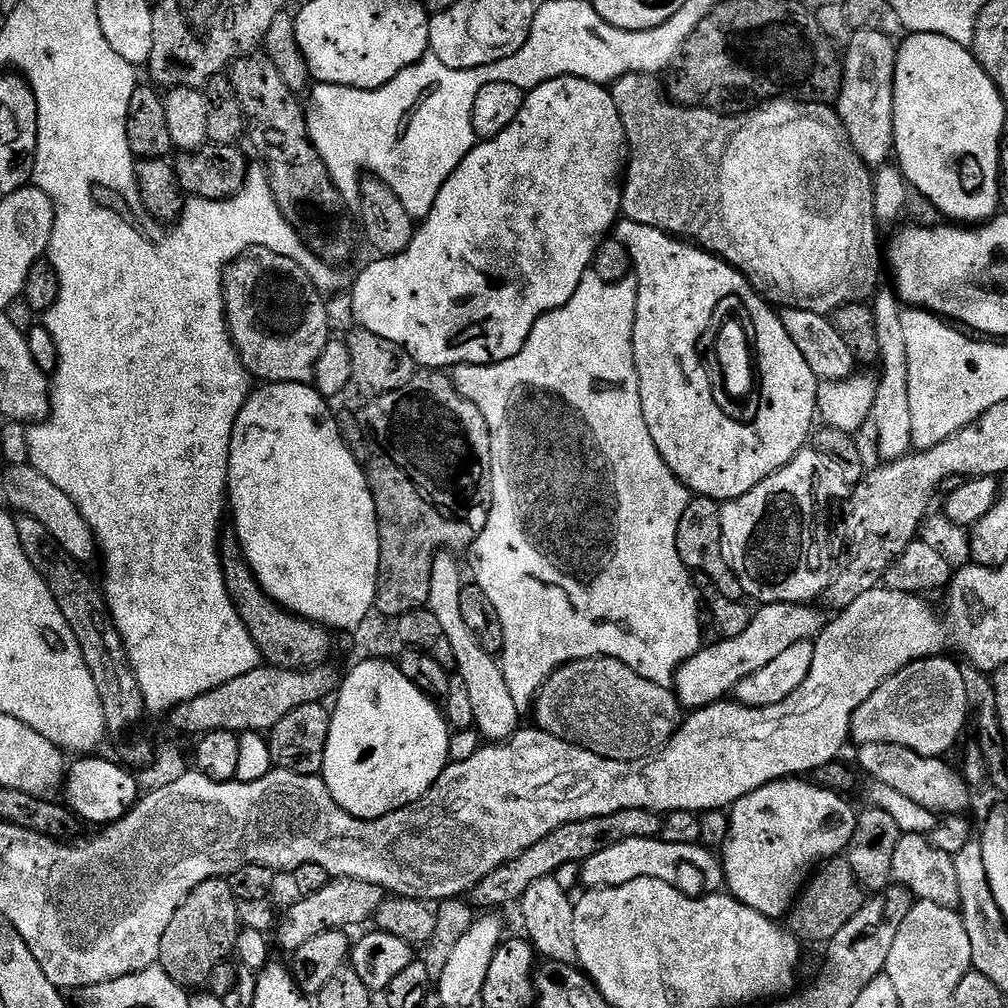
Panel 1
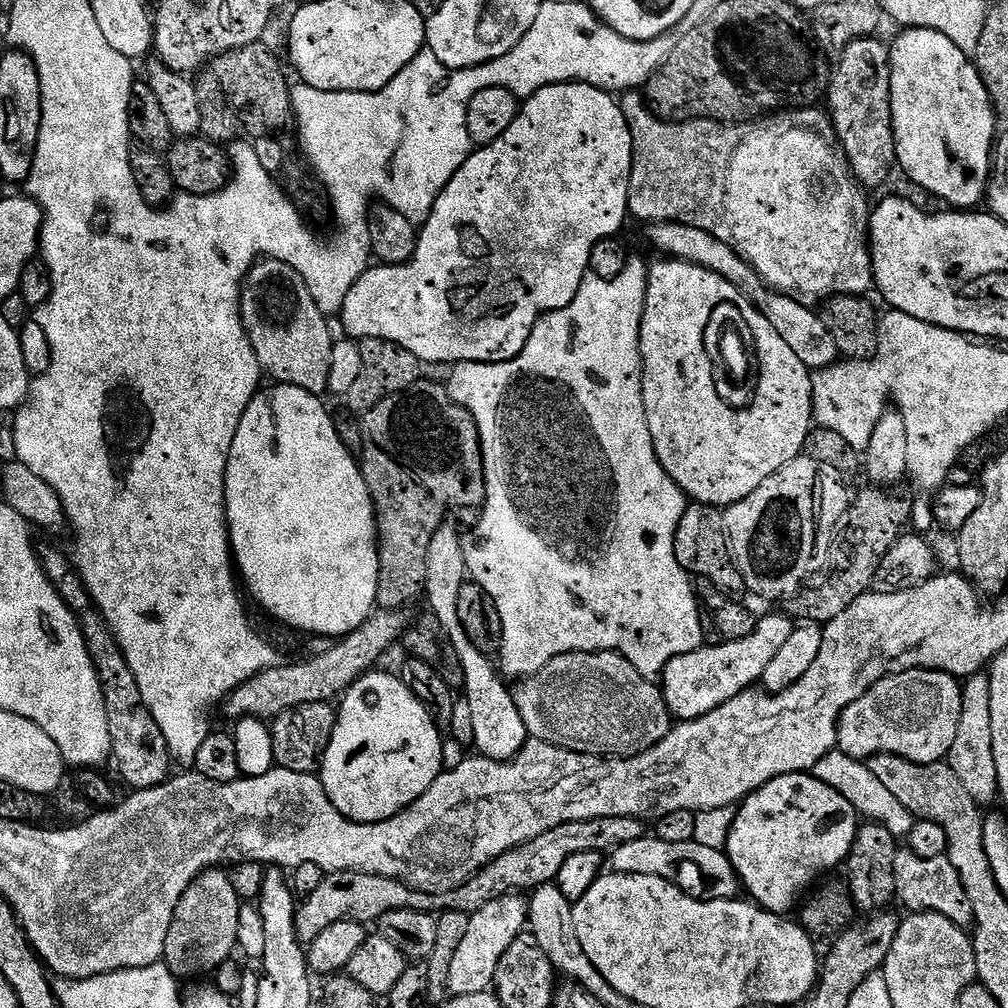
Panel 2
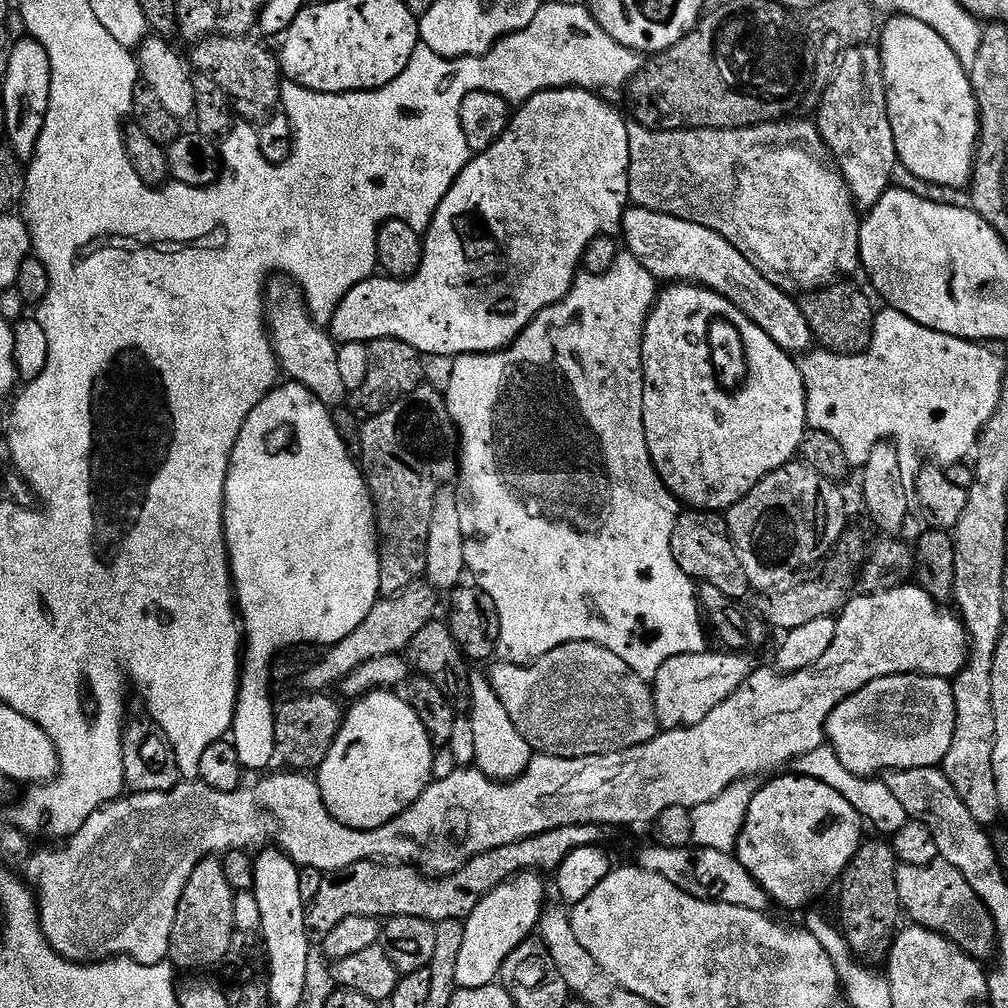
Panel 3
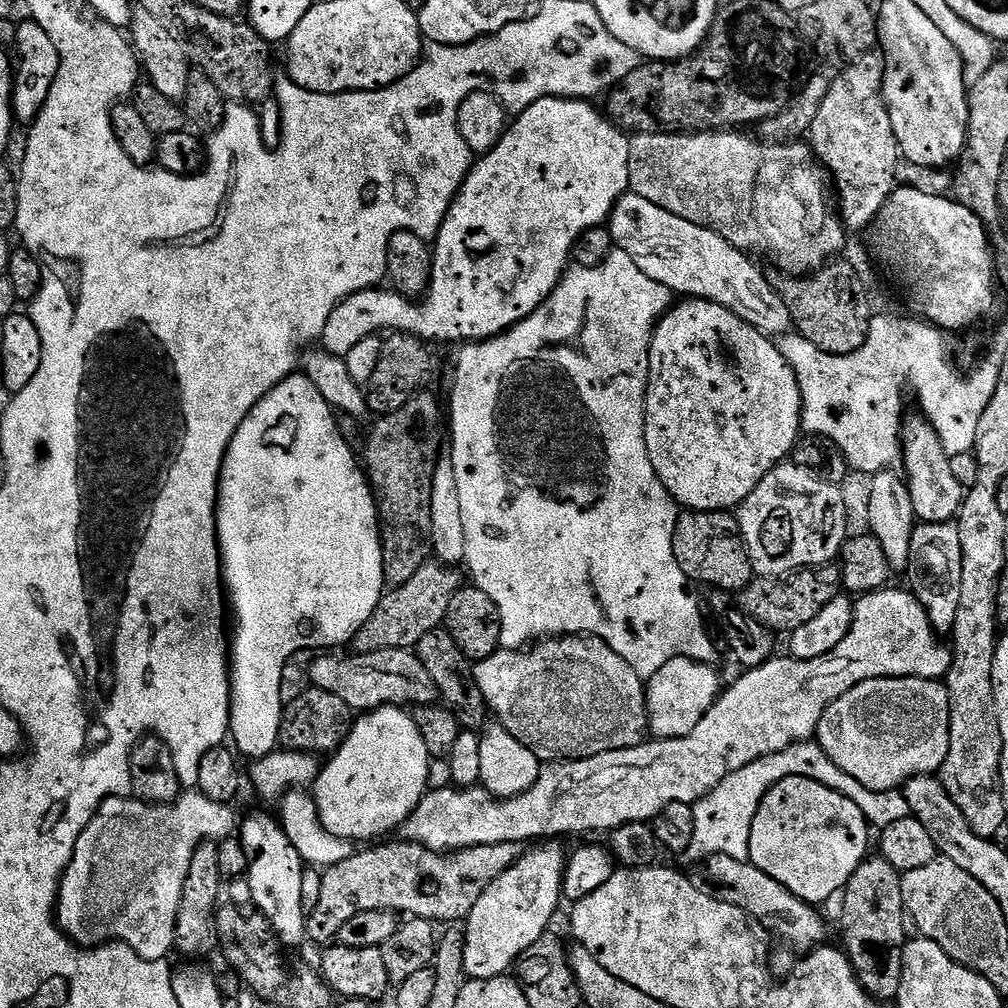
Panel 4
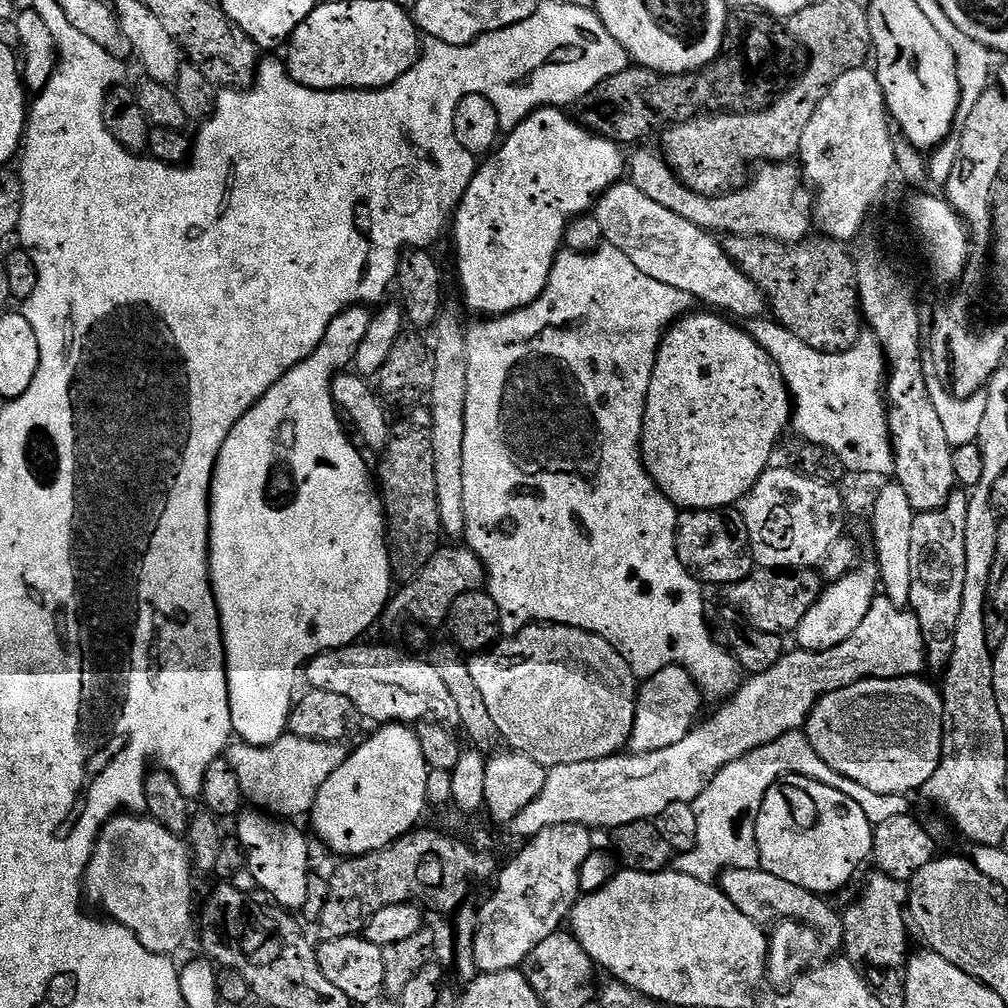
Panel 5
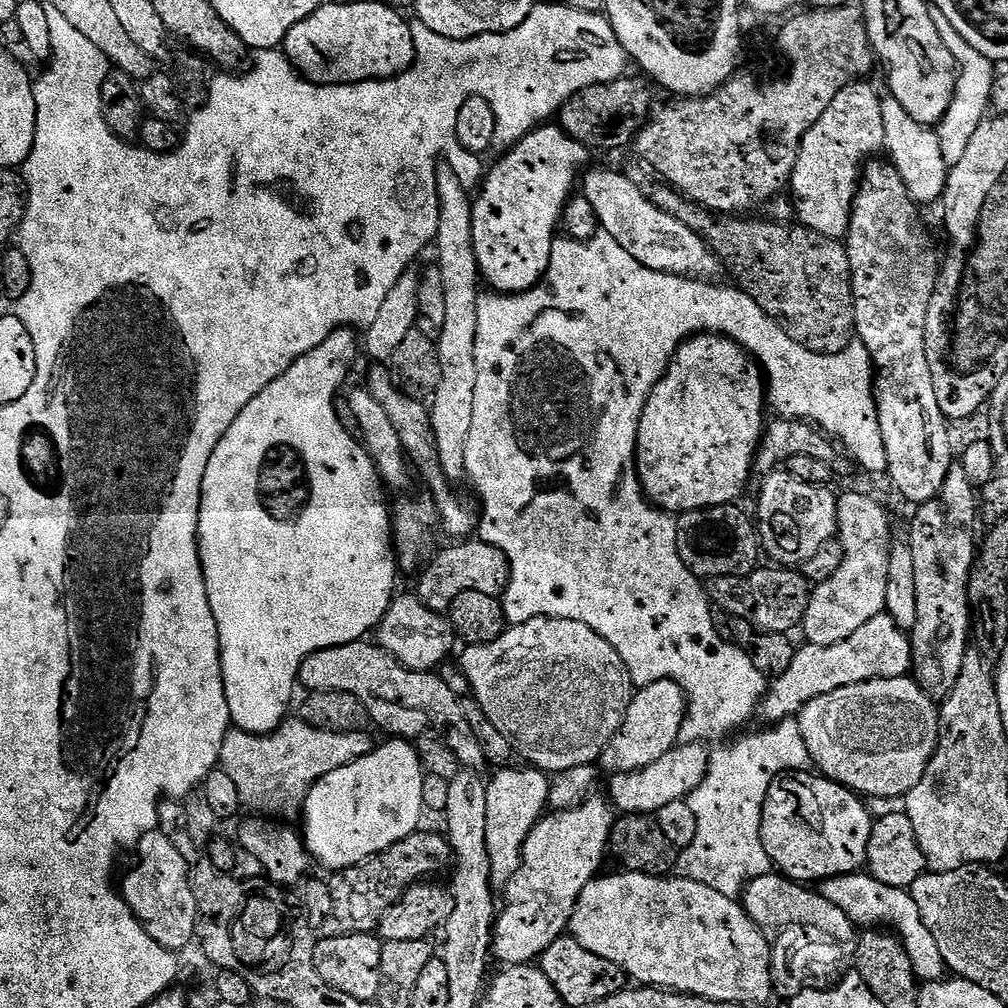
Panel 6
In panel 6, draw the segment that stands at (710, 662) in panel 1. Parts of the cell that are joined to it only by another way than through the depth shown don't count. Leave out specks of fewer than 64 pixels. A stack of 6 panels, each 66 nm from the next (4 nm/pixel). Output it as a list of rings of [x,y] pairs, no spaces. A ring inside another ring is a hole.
[[[659,680],[653,684],[643,685],[633,695],[630,706],[626,710],[626,718],[614,734],[614,738],[604,747],[599,763],[604,764],[608,774],[615,774],[633,772],[658,762],[662,754],[666,754],[681,743],[680,731],[687,715],[688,698],[680,689],[680,685],[673,680]]]

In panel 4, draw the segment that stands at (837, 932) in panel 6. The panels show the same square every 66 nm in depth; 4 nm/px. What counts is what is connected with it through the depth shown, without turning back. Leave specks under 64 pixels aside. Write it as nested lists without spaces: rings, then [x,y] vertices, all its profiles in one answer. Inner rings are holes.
[[[709,856],[704,868],[704,880],[707,891],[716,899],[730,906],[738,906],[747,916],[771,938],[769,951],[769,967],[777,975],[785,975],[795,965],[796,953],[806,954],[813,946],[823,943],[824,924],[813,905],[799,900],[786,886],[774,882],[768,874],[762,874],[758,866],[749,864],[747,860],[735,860],[725,856]],[[705,867],[705,868],[704,868]],[[708,883],[708,884],[707,884]],[[796,956],[796,957],[795,957]]]

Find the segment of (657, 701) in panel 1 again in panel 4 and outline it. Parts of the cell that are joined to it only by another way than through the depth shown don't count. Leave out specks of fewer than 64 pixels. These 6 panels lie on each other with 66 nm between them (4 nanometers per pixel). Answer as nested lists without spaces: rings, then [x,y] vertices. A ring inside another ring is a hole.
[[[561,636],[559,638],[544,638],[533,643],[527,650],[501,650],[490,658],[479,661],[475,665],[474,675],[478,682],[478,690],[486,698],[491,715],[504,727],[522,746],[529,748],[541,762],[563,762],[565,760],[585,760],[594,758],[598,754],[606,754],[623,748],[637,748],[639,744],[645,743],[649,735],[648,730],[648,693],[645,681],[606,642],[602,642],[597,636]]]

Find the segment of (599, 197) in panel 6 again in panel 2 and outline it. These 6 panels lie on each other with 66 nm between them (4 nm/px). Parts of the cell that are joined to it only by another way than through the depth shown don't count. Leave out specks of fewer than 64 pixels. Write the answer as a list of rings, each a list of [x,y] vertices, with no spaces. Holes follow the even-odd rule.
[[[652,224],[649,229],[649,242],[654,247],[661,248],[664,251],[661,253],[665,257],[688,260],[692,264],[702,266],[706,270],[726,278],[726,282],[730,282],[743,296],[747,296],[766,318],[766,322],[770,322],[770,326],[774,326],[774,330],[778,330],[778,334],[782,334],[786,346],[790,346],[790,350],[794,350],[794,354],[798,354],[798,358],[802,358],[802,362],[809,370],[828,368],[831,364],[837,363],[838,357],[841,355],[840,347],[834,342],[834,334],[830,334],[823,315],[809,305],[798,302],[794,298],[784,295],[783,292],[769,288],[760,279],[760,275],[753,270],[752,265],[742,259],[733,248],[726,246],[726,242],[706,234],[706,230],[698,230],[694,226],[685,224]]]

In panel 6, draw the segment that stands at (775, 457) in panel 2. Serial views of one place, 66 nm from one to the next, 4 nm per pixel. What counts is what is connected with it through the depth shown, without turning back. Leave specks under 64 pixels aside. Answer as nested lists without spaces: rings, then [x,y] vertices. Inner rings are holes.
[[[697,334],[672,355],[664,377],[653,386],[636,431],[636,475],[655,507],[679,514],[739,501],[748,475],[753,475],[756,450],[764,435],[766,377],[759,364],[726,336]]]

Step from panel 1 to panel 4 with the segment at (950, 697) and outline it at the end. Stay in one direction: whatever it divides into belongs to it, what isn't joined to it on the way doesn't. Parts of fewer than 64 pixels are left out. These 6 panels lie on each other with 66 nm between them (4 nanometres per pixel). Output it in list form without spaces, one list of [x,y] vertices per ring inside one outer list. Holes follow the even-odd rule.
[[[887,676],[881,680],[867,680],[850,690],[846,690],[846,694],[842,694],[833,704],[829,704],[818,722],[814,740],[830,758],[830,762],[834,762],[834,766],[838,766],[838,770],[846,770],[846,774],[850,774],[850,778],[855,778],[857,782],[862,782],[862,786],[875,792],[890,792],[899,789],[906,781],[912,780],[916,776],[930,776],[939,773],[941,766],[946,762],[946,754],[950,754],[950,698],[948,697],[948,689],[940,680],[923,680],[917,676]]]

